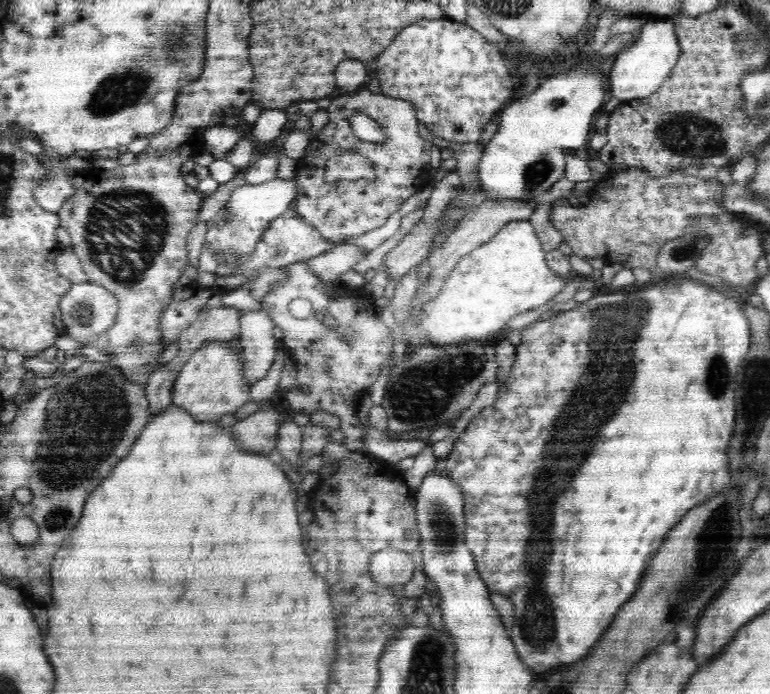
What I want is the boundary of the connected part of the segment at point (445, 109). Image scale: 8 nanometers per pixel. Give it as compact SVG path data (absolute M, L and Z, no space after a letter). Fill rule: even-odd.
M450 18L420 19L402 29L384 52L376 58L376 74L381 94L409 101L421 124L429 128L431 134L450 142L460 144L477 142L484 126L510 103L514 95L514 83L506 69L505 59L500 50L484 40L476 29L466 22L456 22Z

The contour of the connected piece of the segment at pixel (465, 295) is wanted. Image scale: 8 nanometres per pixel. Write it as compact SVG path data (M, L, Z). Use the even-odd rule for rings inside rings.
M530 220L508 221L488 242L460 257L447 274L439 293L420 313L420 327L431 344L452 344L472 338L497 338L506 330L508 321L516 315L538 308L563 290L572 277L558 276L547 265L545 250Z

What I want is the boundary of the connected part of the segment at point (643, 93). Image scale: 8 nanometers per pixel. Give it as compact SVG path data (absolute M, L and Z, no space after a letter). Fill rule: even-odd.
M672 18L665 21L649 20L640 28L638 40L618 53L612 72L607 76L610 98L620 99L622 103L636 98L647 98L660 88L676 67L681 54L674 28Z

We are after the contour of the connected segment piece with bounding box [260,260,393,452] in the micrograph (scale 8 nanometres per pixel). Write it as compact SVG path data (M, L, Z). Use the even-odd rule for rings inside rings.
M307 260L292 262L282 269L286 271L286 280L274 284L270 288L272 292L268 292L260 302L275 326L281 328L282 345L295 362L296 386L284 393L288 406L296 413L310 415L324 410L338 416L344 446L352 452L364 452L364 430L357 409L361 396L376 382L382 363L392 353L389 328L380 317L369 314L370 308L376 309L376 306L374 297L365 290L351 292L340 287L336 280L330 284L322 282L310 270ZM295 298L306 298L311 302L312 313L306 320L298 320L290 313L288 305ZM327 312L337 321L336 330L323 326L322 317Z

